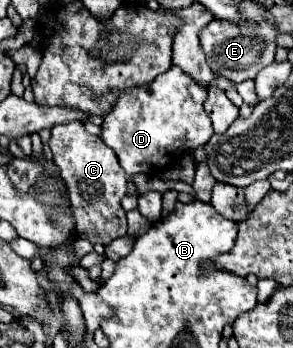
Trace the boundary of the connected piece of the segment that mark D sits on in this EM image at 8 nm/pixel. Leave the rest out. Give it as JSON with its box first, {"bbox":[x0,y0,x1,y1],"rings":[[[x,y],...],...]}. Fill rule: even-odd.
{"bbox":[101,65,213,195],"rings":[[[171,65],[171,69],[161,73],[153,83],[127,91],[117,99],[113,113],[105,115],[103,119],[101,139],[115,151],[121,167],[125,169],[129,187],[127,195],[137,193],[135,183],[131,181],[133,175],[149,175],[153,168],[159,170],[160,167],[167,167],[167,163],[174,164],[179,159],[179,153],[185,154],[187,149],[194,150],[209,141],[213,127],[203,109],[205,97],[207,91],[199,83]],[[158,158],[162,166],[158,166]]]}

